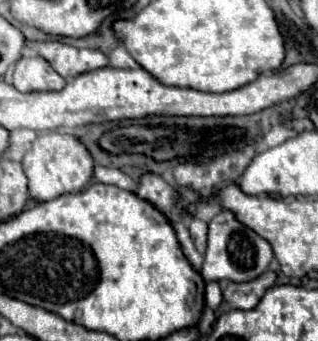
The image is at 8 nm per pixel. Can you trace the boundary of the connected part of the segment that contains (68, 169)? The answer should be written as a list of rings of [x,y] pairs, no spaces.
[[[43,133],[39,135],[31,149],[25,153],[23,171],[29,179],[29,193],[35,201],[51,201],[65,193],[77,193],[81,191],[93,177],[93,157],[89,149],[83,145],[83,141],[77,135],[71,133]]]

